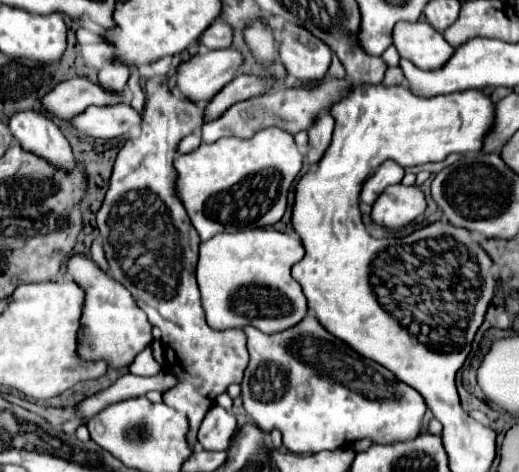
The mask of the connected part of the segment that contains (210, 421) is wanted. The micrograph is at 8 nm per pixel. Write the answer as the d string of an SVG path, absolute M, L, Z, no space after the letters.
M213 405L197 433L197 441L205 451L227 451L237 433L235 415L219 405Z

